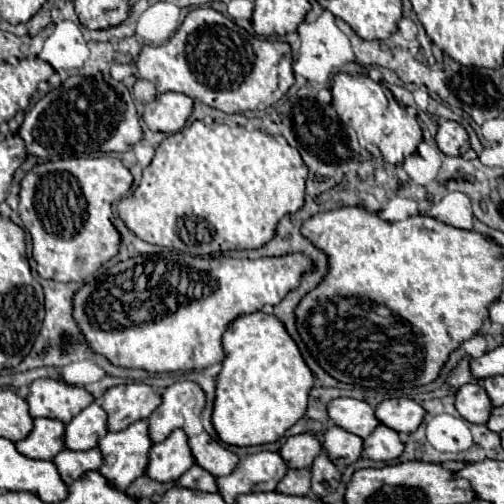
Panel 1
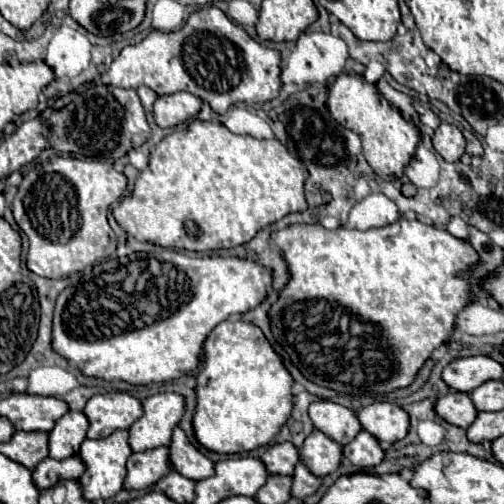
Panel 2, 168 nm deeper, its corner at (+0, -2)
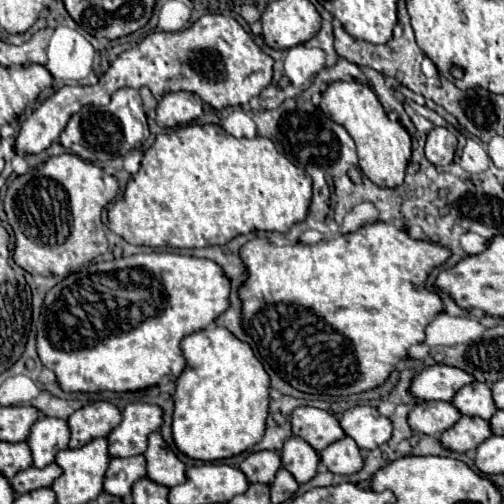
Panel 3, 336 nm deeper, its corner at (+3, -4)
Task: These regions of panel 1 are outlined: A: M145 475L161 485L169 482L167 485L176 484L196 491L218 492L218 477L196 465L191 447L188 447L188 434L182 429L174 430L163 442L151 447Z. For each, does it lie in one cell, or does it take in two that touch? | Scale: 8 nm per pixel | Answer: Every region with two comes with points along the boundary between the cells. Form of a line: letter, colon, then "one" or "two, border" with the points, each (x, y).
A: two, border (196, 465), (189, 467), (175, 483)

